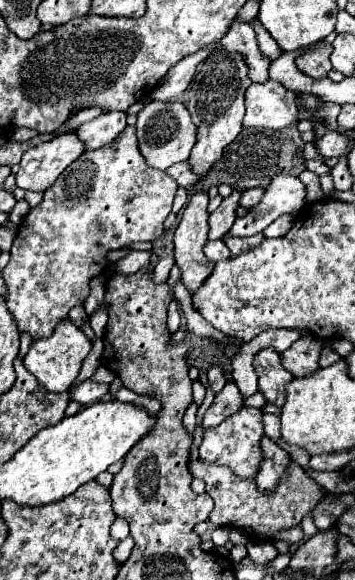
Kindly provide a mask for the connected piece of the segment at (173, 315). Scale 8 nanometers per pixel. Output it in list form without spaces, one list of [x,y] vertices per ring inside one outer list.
[[[173,299],[168,306],[167,327],[171,334],[176,333],[181,325],[181,317],[178,310],[179,302]]]

